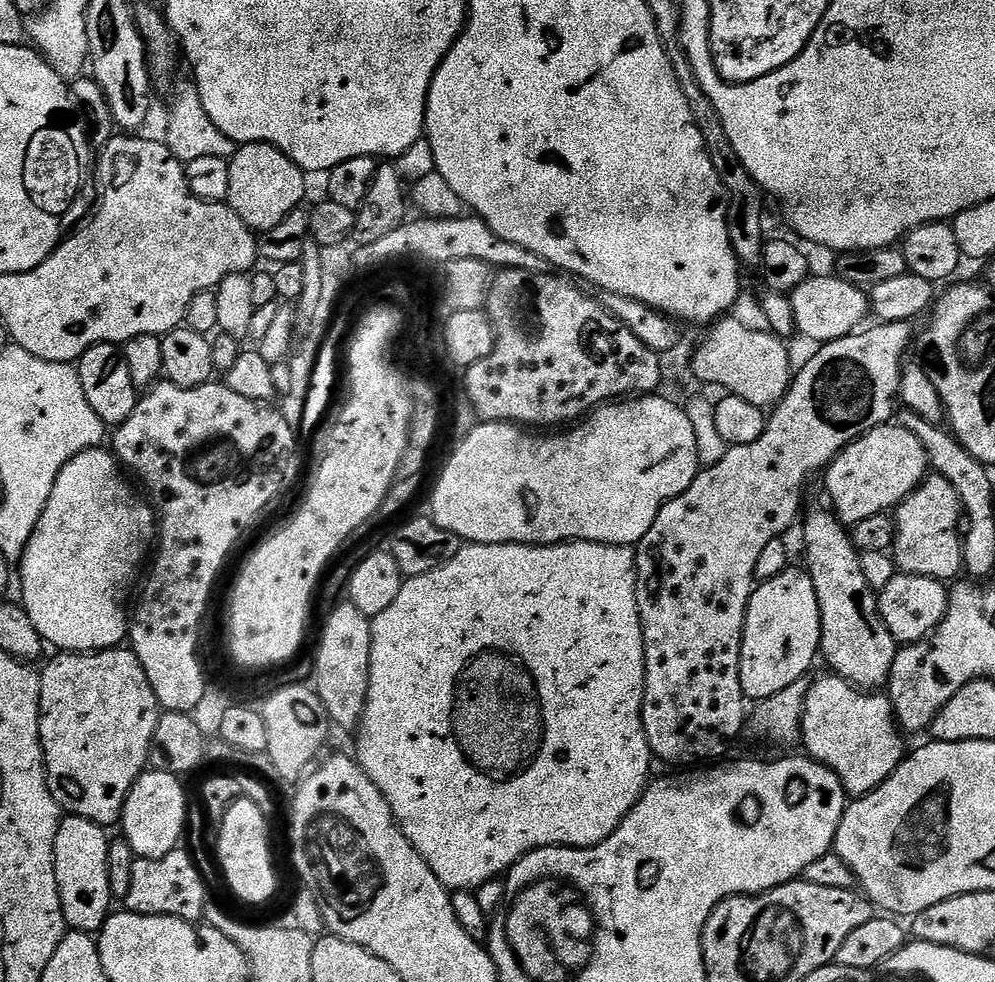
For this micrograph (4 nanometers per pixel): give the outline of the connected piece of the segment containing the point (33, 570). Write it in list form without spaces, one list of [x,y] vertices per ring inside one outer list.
[[[104,446],[70,458],[62,466],[50,502],[46,502],[46,510],[42,510],[42,518],[38,518],[38,526],[18,561],[18,584],[20,580],[20,592],[24,595],[22,606],[41,640],[64,654],[105,652],[107,648],[121,647],[128,640],[130,612],[124,607],[136,571],[148,547],[150,552],[157,539],[158,517],[147,499],[139,500],[131,486],[124,484],[120,472],[122,468],[115,455]]]

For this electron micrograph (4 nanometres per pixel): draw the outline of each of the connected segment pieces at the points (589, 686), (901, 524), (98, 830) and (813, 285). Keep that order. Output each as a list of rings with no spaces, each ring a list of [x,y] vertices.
[[[583,542],[549,544],[547,546],[468,544],[461,547],[455,558],[442,565],[441,568],[436,568],[433,572],[427,572],[422,576],[405,579],[404,584],[398,590],[398,598],[394,598],[394,602],[390,602],[390,606],[386,610],[382,610],[382,614],[378,614],[372,620],[372,665],[368,671],[368,701],[364,707],[362,727],[359,732],[360,737],[356,740],[356,752],[354,751],[356,763],[386,798],[396,823],[404,832],[404,837],[416,847],[418,854],[430,866],[430,870],[434,870],[436,877],[449,890],[480,890],[476,888],[482,887],[487,880],[492,880],[495,876],[503,877],[512,865],[536,848],[557,846],[561,848],[591,848],[594,844],[601,844],[631,814],[653,775],[651,772],[654,757],[644,733],[644,635],[636,601],[636,557],[633,549],[631,547],[614,548],[611,544],[585,544]]]
[[[935,474],[925,476],[924,481],[895,509],[894,523],[894,559],[900,572],[945,582],[955,581],[955,576],[961,575],[964,566],[962,509],[954,486],[950,486],[946,478]]]
[[[65,815],[54,838],[54,874],[60,883],[60,901],[64,923],[69,929],[89,934],[99,933],[113,911],[114,897],[108,873],[109,833],[92,820]]]
[[[835,274],[809,275],[790,293],[790,299],[797,333],[812,338],[821,346],[853,335],[863,325],[860,323],[870,316],[869,293],[855,284],[838,279]]]

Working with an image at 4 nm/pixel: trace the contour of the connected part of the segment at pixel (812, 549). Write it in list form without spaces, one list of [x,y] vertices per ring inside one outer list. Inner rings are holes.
[[[831,511],[828,512],[812,512],[808,517],[805,515],[804,520],[804,560],[806,571],[810,579],[814,582],[814,594],[818,598],[818,610],[820,611],[820,651],[819,655],[822,660],[829,664],[831,671],[835,675],[840,676],[843,680],[848,680],[851,684],[855,684],[861,690],[876,690],[879,686],[887,685],[888,676],[892,673],[892,663],[898,651],[898,645],[895,638],[890,634],[890,630],[886,626],[886,622],[880,617],[880,602],[877,593],[866,582],[866,574],[862,574],[862,566],[860,565],[861,553],[857,552],[856,547],[852,544],[852,538],[849,529],[841,524],[839,519]]]

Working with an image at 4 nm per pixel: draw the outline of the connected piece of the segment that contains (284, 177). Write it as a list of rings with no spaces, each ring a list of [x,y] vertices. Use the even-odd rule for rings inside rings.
[[[273,144],[239,145],[235,156],[231,157],[228,169],[230,190],[226,203],[253,233],[265,234],[271,231],[301,207],[299,204],[304,200],[306,173]]]

